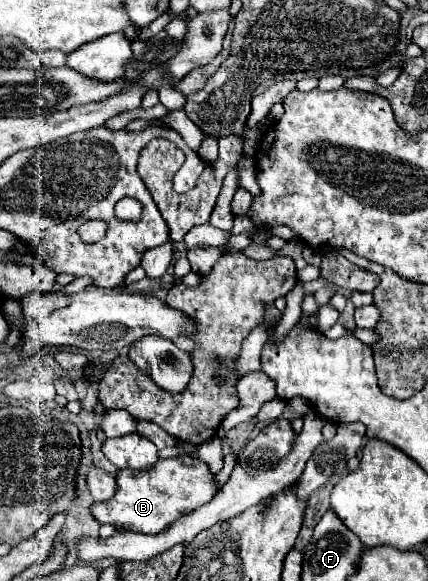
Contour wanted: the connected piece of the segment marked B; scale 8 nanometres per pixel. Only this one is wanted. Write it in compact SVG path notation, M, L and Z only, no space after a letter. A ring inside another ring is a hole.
M178 456L158 460L152 470L118 470L116 494L102 504L92 504L92 516L100 524L112 524L116 528L158 534L164 526L170 526L174 518L190 514L200 504L210 500L216 492L214 474L208 466L192 456Z

